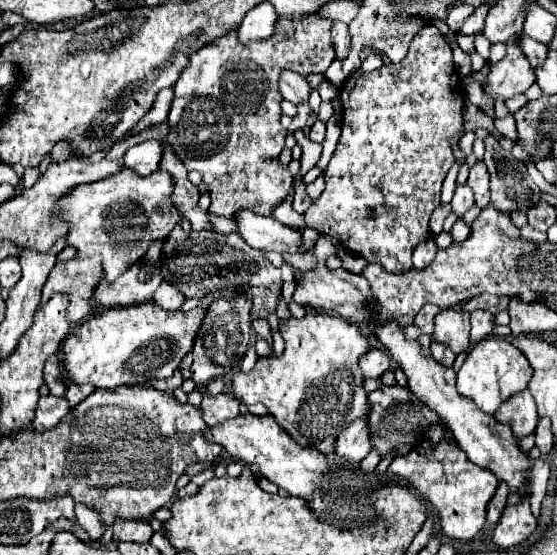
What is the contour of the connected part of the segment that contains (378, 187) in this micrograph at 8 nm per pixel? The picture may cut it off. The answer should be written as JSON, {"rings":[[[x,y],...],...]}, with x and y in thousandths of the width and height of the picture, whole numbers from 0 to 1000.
{"rings":[[[770,43],[770,50],[749,61],[734,83],[734,97],[716,115],[688,115],[670,130],[634,130],[616,148],[612,169],[612,249],[583,303],[583,342],[544,386],[548,404],[573,422],[609,432],[609,440],[659,472],[684,476],[702,494],[731,490],[738,486],[741,447],[770,425],[770,389],[792,368],[792,332],[817,292],[810,252],[831,241],[835,177],[813,119],[813,90],[792,90],[792,58]]]}

